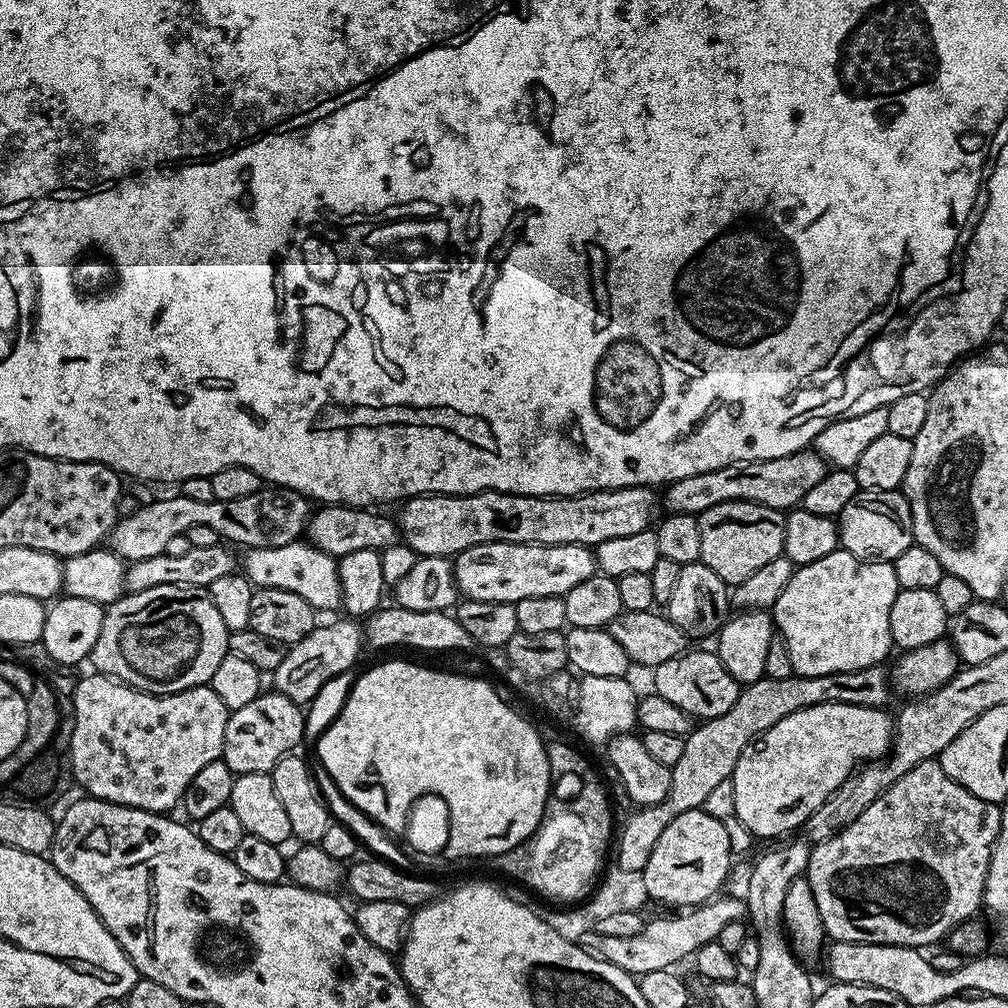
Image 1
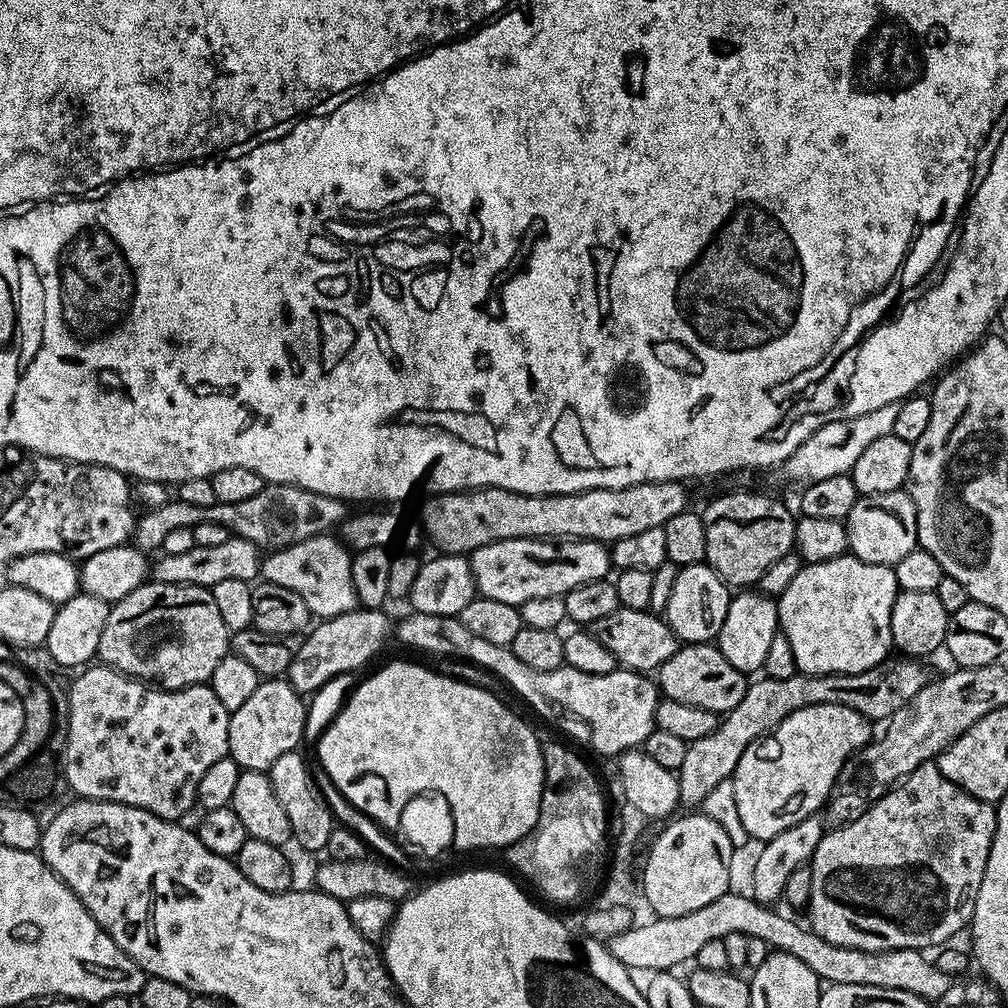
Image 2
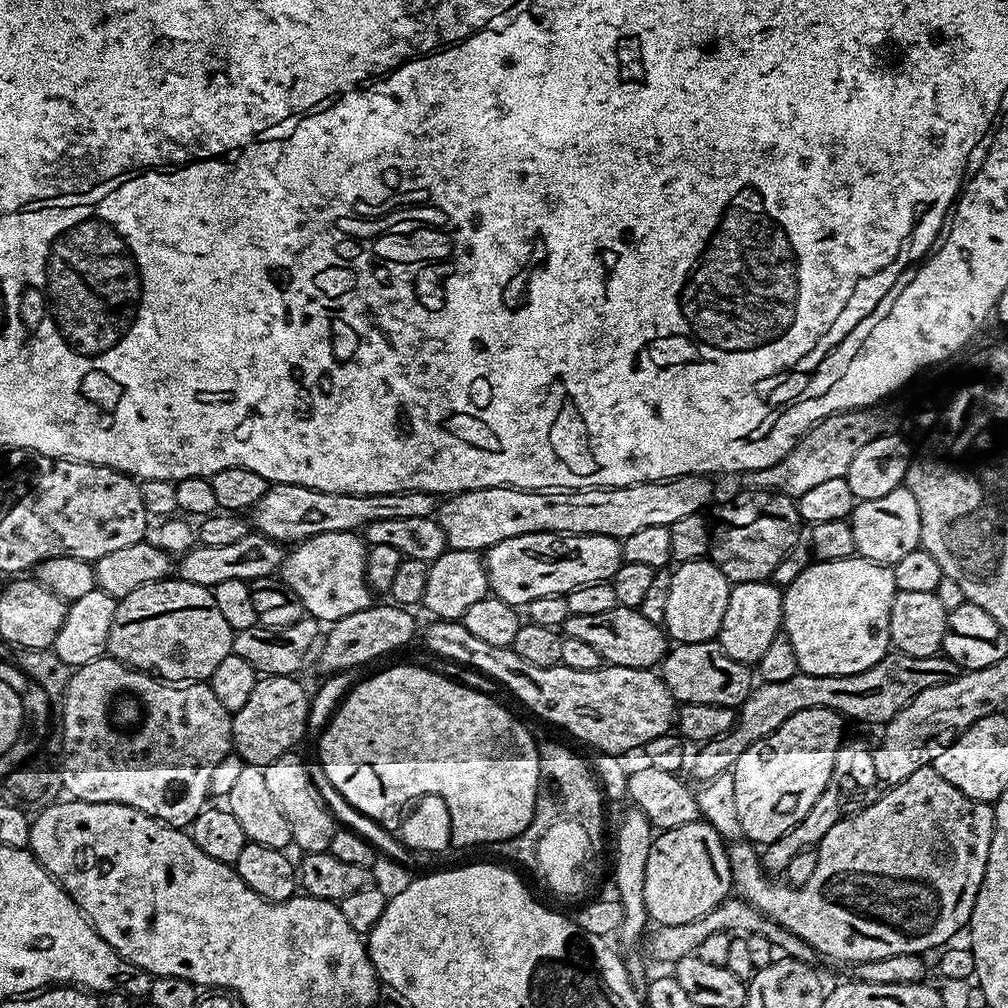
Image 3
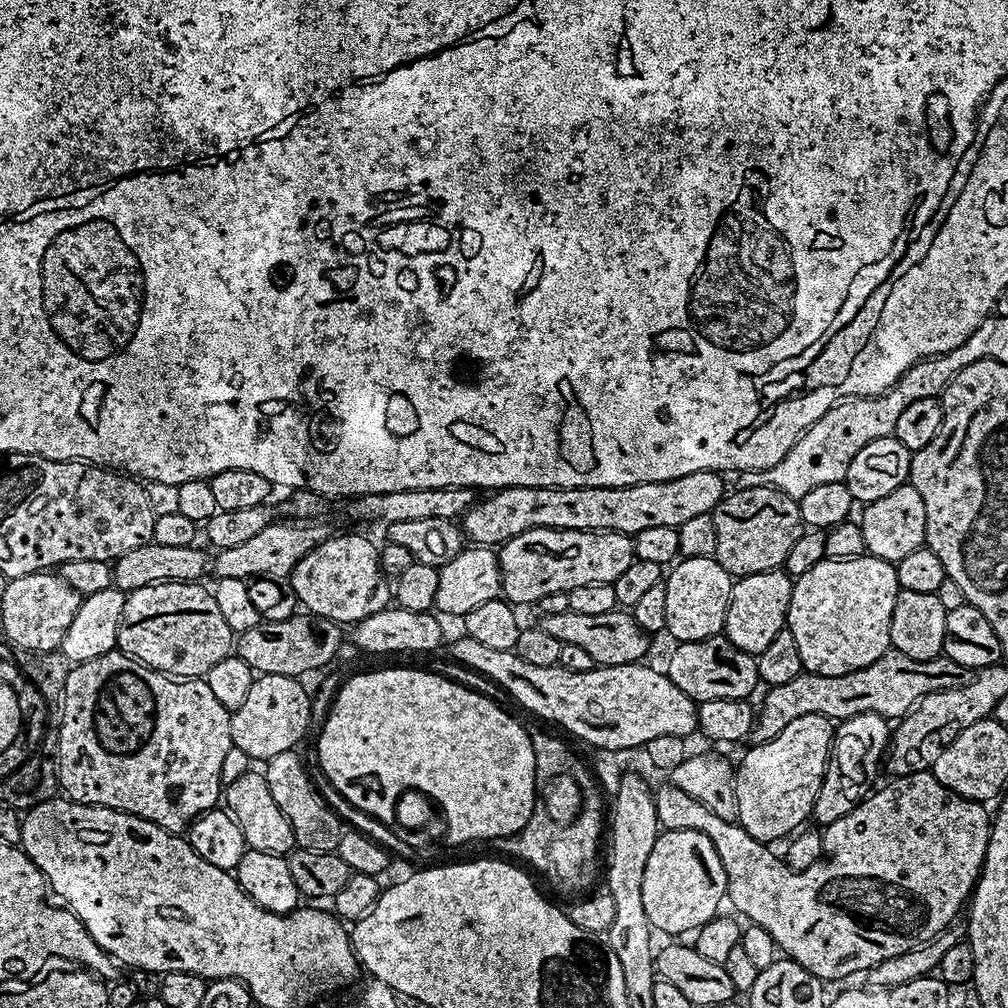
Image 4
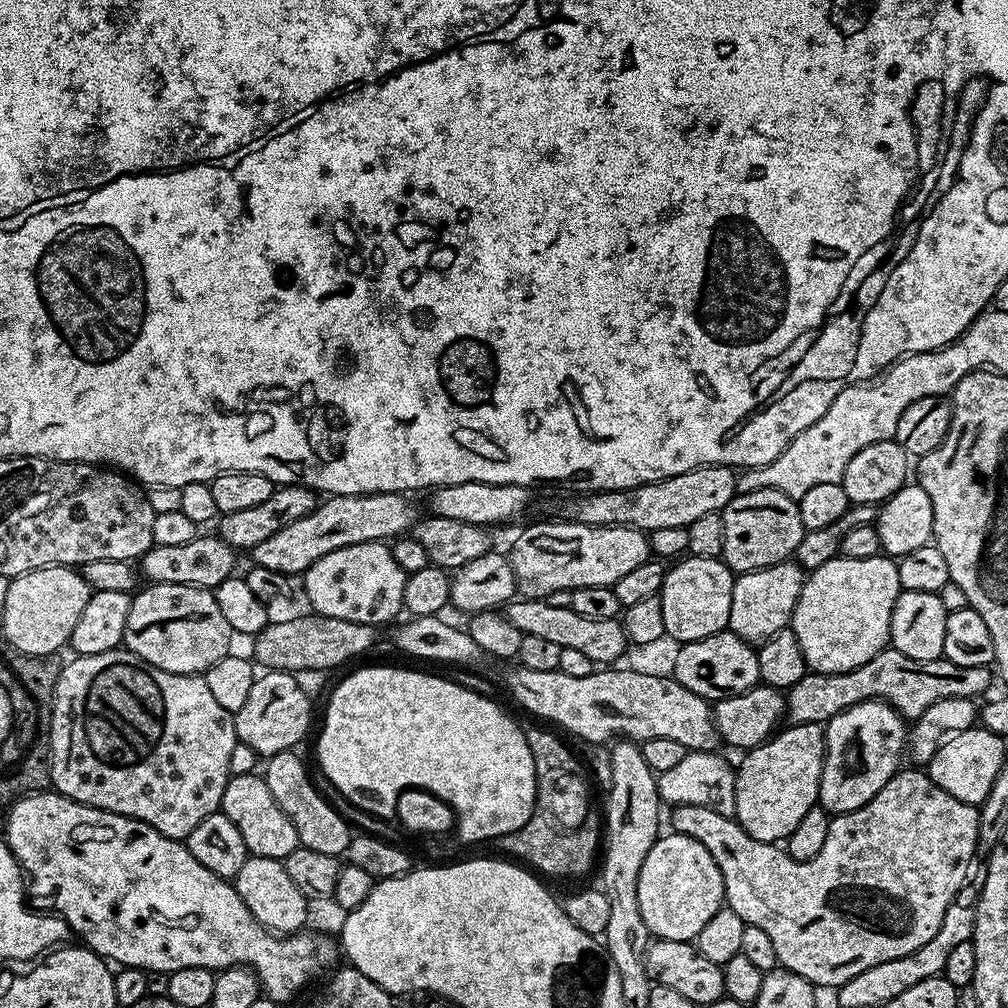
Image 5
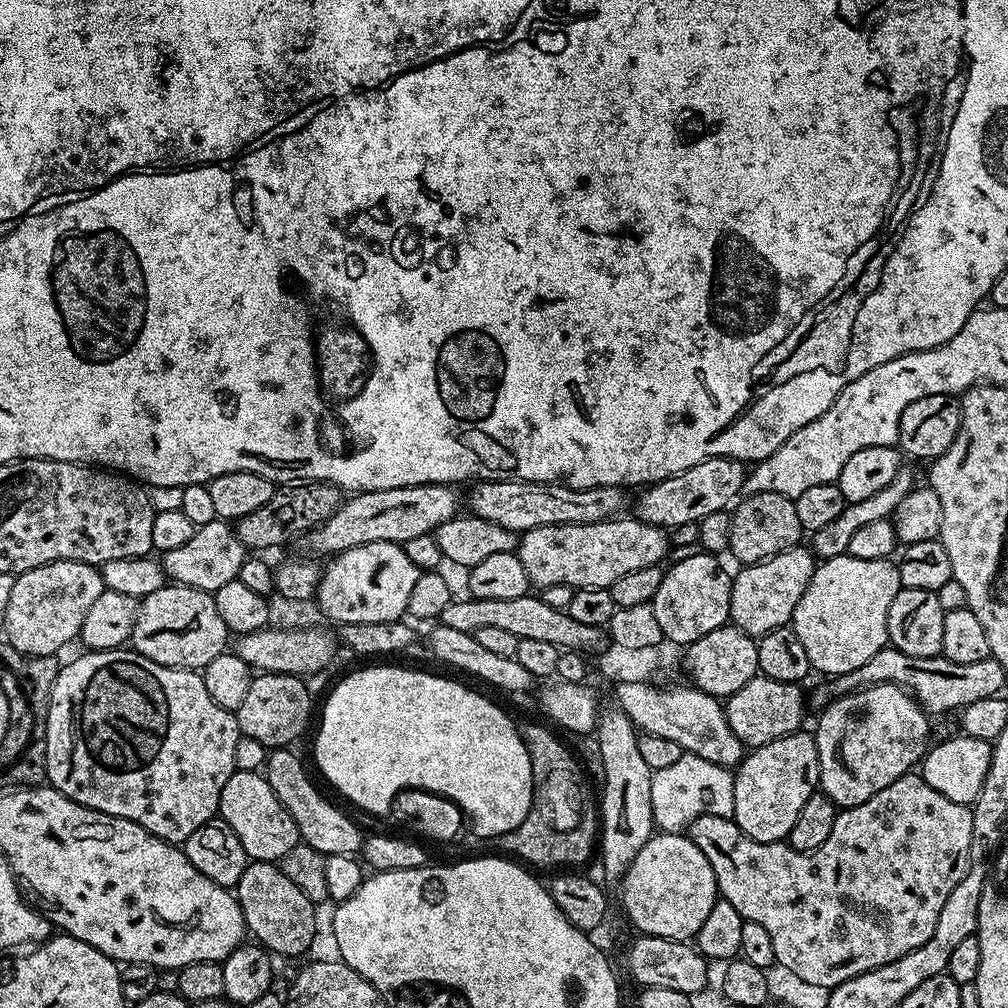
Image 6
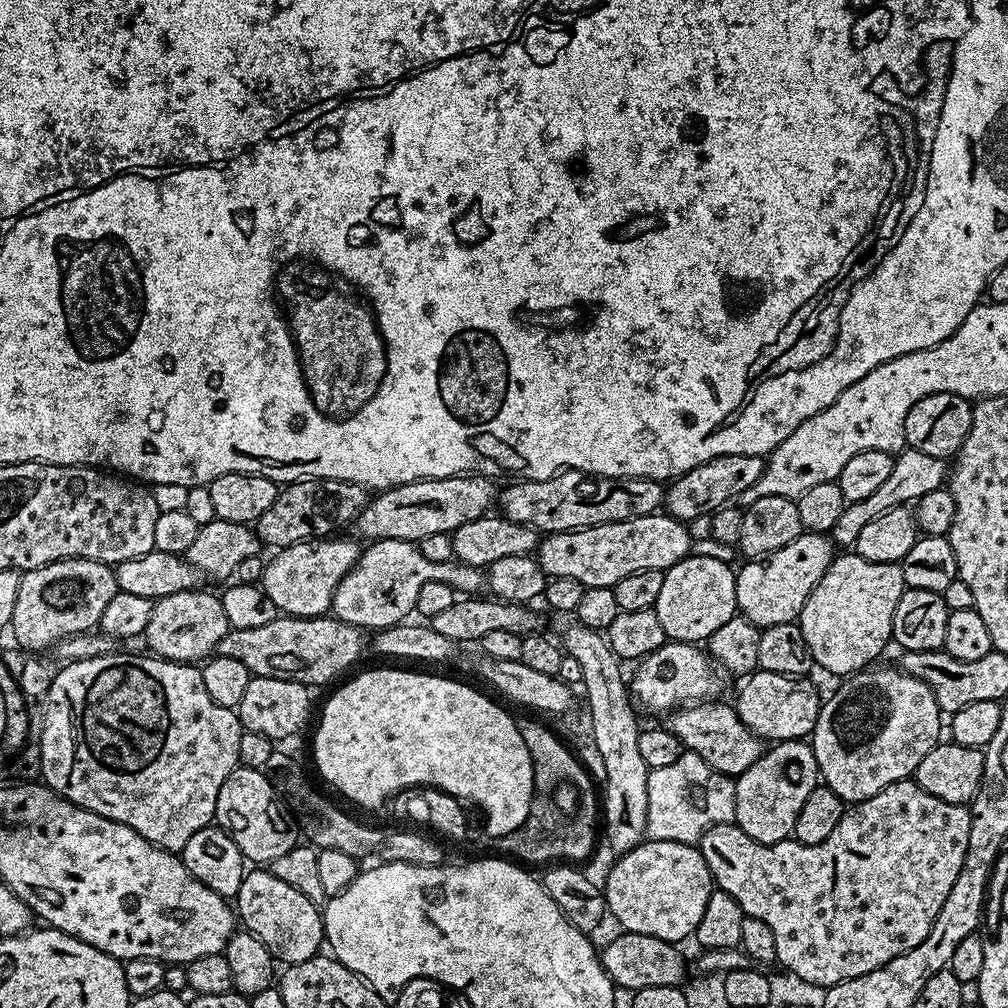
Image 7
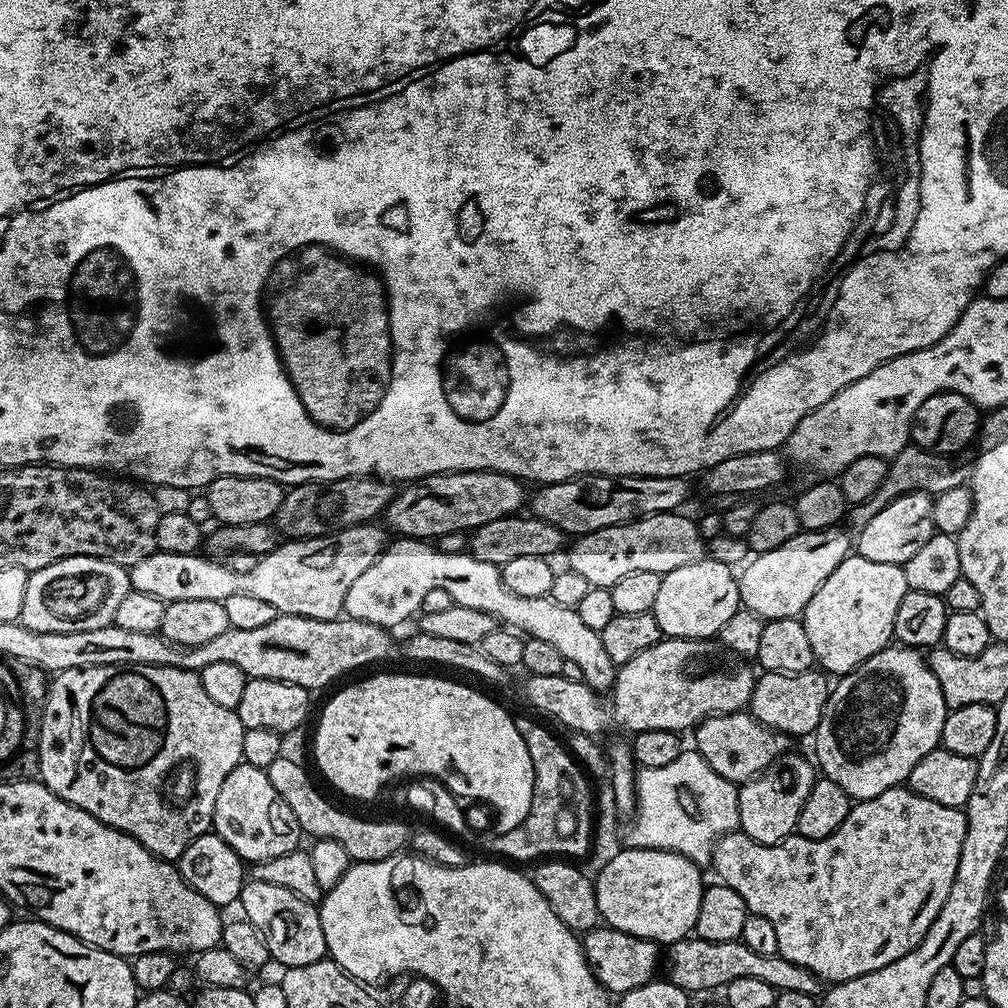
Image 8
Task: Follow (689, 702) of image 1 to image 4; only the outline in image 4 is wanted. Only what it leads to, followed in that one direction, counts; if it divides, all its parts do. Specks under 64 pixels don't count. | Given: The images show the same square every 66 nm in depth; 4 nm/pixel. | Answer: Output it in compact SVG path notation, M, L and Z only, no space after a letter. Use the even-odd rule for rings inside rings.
M723 634L712 636L709 640L686 640L677 643L675 647L666 671L674 686L678 686L678 690L682 690L682 694L686 694L691 700L748 700L751 692L760 684L755 656L738 650Z

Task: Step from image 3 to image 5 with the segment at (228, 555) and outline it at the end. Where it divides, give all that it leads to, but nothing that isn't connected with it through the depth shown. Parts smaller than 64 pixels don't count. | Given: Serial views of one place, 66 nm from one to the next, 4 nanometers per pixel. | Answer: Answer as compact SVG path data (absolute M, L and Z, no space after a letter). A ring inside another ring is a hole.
M375 492L373 496L333 496L317 503L313 512L290 526L282 526L278 534L270 534L264 542L250 549L251 563L266 570L278 571L289 578L299 577L318 558L330 554L330 550L342 550L342 546L354 546L362 542L391 541L411 529L418 519L416 508L407 495L398 492Z

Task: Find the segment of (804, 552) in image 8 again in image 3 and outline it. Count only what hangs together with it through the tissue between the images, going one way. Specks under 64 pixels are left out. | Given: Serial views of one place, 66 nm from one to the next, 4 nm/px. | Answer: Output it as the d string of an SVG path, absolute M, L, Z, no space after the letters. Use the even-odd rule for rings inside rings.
M771 579L732 584L728 590L726 614L722 614L718 643L722 646L722 650L726 650L726 654L730 658L749 666L755 665L756 661L762 658L762 653L770 647L770 641L781 632L783 618L784 594L781 585L773 584Z

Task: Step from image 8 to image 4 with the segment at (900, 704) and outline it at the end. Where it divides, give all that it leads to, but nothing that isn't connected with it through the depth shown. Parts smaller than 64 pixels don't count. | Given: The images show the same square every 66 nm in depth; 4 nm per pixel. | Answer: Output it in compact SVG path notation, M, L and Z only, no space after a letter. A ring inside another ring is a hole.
M877 712L858 714L849 720L839 721L834 728L832 755L828 758L828 768L824 772L824 781L812 807L811 819L817 820L820 826L827 826L850 814L850 810L854 810L857 804L869 795L873 787L872 779L880 768L880 759L883 756L885 759L889 744L889 721Z

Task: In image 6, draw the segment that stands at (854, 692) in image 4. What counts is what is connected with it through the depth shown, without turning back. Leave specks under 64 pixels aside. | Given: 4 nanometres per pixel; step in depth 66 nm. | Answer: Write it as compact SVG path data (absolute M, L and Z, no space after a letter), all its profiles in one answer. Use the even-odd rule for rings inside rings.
M885 646L866 662L866 666L858 666L858 670L850 670L846 674L835 677L836 692L855 692L861 688L869 688L871 684L897 684L916 697L921 708L929 714L962 710L970 706L970 702L978 702L981 698L999 696L1005 690L1006 678L1002 674L1002 666L991 658L982 662L950 662L943 654L930 658L918 658L910 654L902 654L902 650Z

